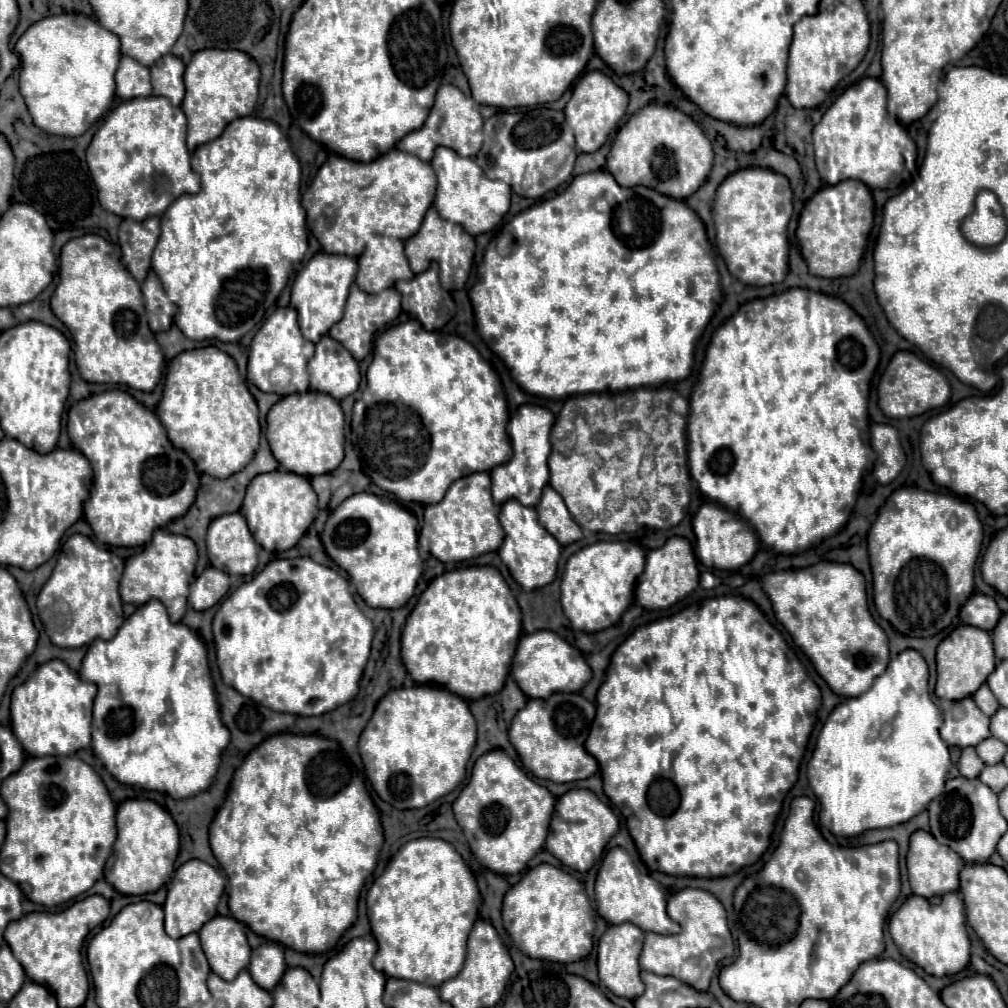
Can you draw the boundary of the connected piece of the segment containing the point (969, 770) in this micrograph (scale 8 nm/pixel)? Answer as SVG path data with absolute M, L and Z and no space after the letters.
M974 747L962 749L960 761L958 761L958 769L960 769L960 775L962 775L962 777L974 779L974 777L980 775L982 767L984 767L984 761L978 757L978 753L976 753Z

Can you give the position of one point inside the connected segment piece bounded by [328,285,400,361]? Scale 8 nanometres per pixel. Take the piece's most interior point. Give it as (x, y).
(365, 314)

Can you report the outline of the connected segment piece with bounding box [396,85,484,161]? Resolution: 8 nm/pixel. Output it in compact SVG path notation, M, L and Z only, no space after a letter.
M442 85L438 89L438 93L436 93L434 107L430 109L424 125L420 129L414 129L406 137L402 137L402 141L398 141L396 147L400 151L416 155L422 161L430 161L432 155L434 155L434 149L438 145L450 147L450 149L454 149L462 157L476 157L476 153L480 151L482 141L484 141L482 125L484 125L484 121L482 121L482 115L478 113L474 101L470 97L464 97L458 87Z

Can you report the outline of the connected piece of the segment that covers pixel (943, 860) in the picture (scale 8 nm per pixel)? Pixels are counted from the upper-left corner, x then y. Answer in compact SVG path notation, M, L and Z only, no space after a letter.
M928 831L912 833L906 863L908 863L908 875L910 875L910 885L912 885L914 895L922 895L930 901L936 901L940 895L958 889L958 873L964 867L964 861L948 845L934 841L932 833L928 833Z

